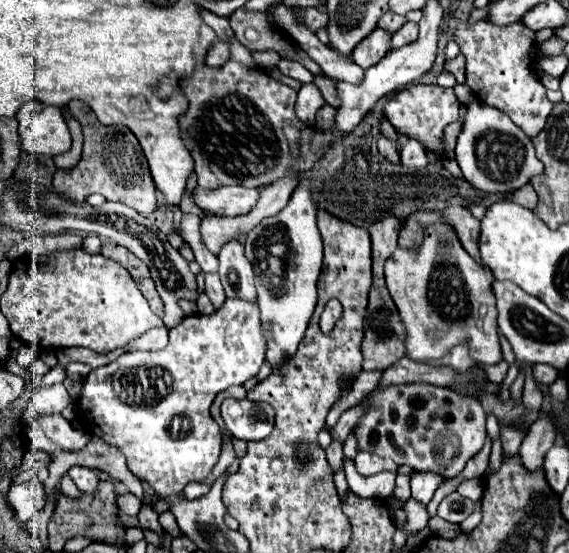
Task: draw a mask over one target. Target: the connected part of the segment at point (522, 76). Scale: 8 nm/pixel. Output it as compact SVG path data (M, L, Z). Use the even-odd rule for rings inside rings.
M483 18L475 24L469 24L469 20L461 22L453 32L453 40L459 44L461 54L467 60L465 82L473 94L485 104L503 110L529 138L537 136L545 128L553 104L547 100L545 86L537 80L531 68L533 60L529 54L535 46L535 32L523 22L497 26Z

